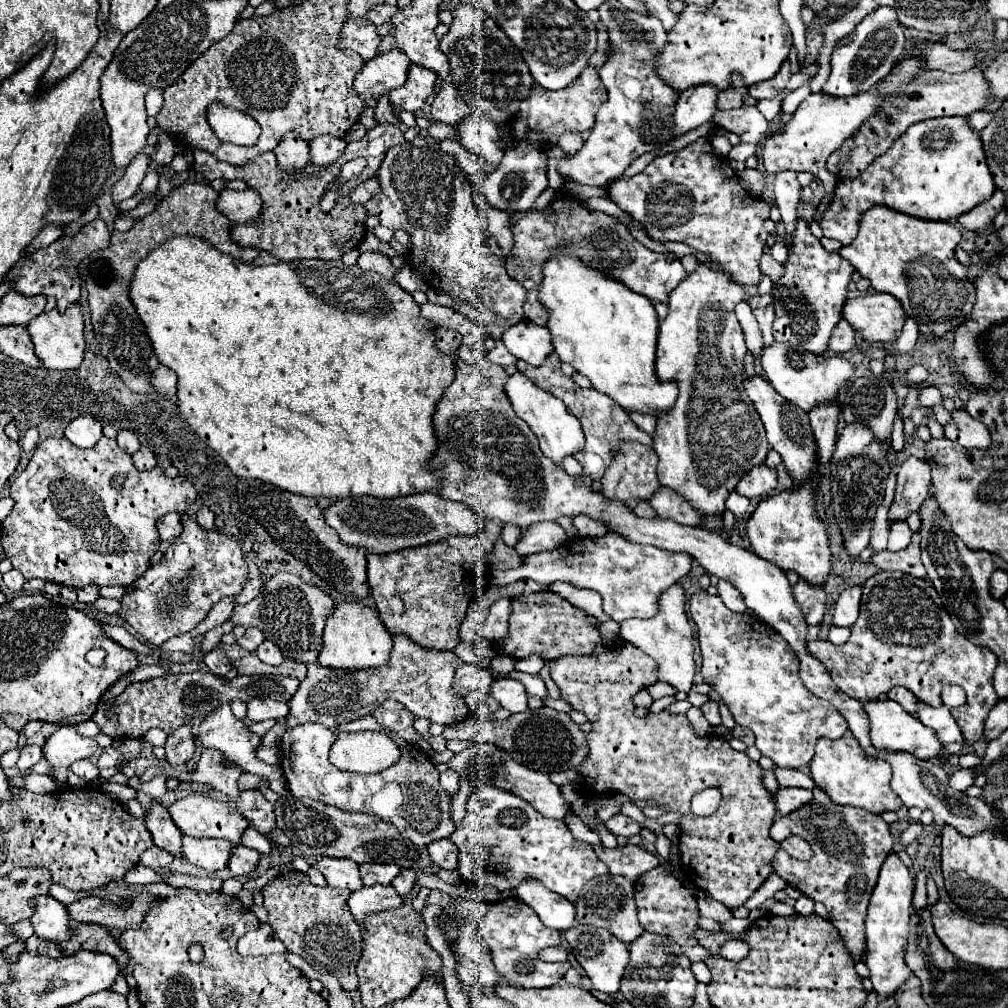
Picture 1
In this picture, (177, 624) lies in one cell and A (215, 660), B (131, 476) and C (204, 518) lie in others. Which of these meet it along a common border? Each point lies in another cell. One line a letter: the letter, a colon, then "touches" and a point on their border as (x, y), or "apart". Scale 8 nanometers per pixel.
A: apart
B: touches (140, 575)
C: touches (204, 528)

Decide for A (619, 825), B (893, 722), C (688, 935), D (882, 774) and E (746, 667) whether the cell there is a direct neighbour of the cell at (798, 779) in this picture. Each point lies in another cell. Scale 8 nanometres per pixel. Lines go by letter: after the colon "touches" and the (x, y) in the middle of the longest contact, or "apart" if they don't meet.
A: apart
B: apart
C: apart
D: touches (812, 779)
E: touches (788, 768)

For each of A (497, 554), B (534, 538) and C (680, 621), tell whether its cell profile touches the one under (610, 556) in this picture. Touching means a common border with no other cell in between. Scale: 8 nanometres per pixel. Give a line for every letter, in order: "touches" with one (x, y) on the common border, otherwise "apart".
A: touches (509, 568)
B: touches (547, 550)
C: touches (658, 607)

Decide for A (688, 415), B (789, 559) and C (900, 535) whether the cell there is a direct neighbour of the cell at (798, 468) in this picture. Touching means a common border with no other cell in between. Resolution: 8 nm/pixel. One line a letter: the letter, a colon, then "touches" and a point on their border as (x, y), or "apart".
A: touches (755, 408)
B: touches (803, 483)
C: apart

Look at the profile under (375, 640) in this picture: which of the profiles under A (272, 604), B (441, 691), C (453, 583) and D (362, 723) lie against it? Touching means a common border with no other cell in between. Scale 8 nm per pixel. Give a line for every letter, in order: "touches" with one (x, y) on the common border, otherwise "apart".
A: touches (323, 632)
B: touches (363, 668)
C: touches (382, 622)
D: apart

